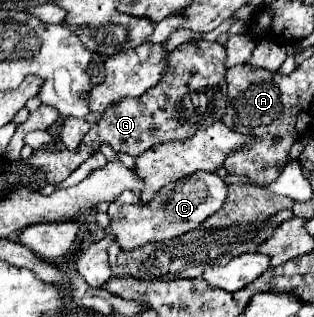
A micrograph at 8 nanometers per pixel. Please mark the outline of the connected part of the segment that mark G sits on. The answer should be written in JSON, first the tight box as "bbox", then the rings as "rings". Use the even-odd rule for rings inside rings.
{"bbox":[82,41,226,155],"rings":[[[188,41],[178,45],[168,55],[168,69],[164,71],[158,85],[148,89],[142,97],[126,97],[112,103],[104,111],[100,121],[88,131],[82,143],[92,147],[100,143],[110,143],[118,153],[140,155],[152,145],[158,145],[160,141],[176,141],[176,139],[184,141],[184,137],[196,133],[196,129],[206,121],[204,115],[198,115],[196,111],[212,111],[212,123],[220,121],[226,109],[224,61],[226,61],[226,49],[220,43]],[[206,89],[208,89],[206,105],[192,103],[192,97]]]}

